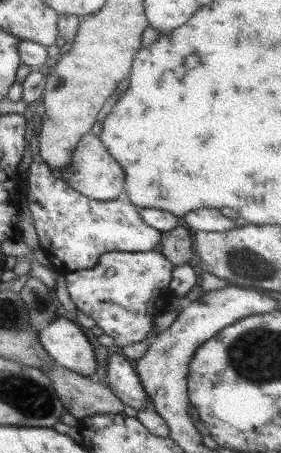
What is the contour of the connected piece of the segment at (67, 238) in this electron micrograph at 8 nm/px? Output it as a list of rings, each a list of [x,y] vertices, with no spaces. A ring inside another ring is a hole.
[[[38,154],[31,156],[28,169],[28,190],[24,197],[27,208],[33,217],[39,248],[45,254],[55,274],[67,274],[77,270],[89,269],[98,262],[98,257],[107,252],[149,252],[159,247],[161,233],[141,221],[138,208],[123,197],[107,202],[91,200],[70,186],[61,178],[55,178],[54,171],[42,161]]]

